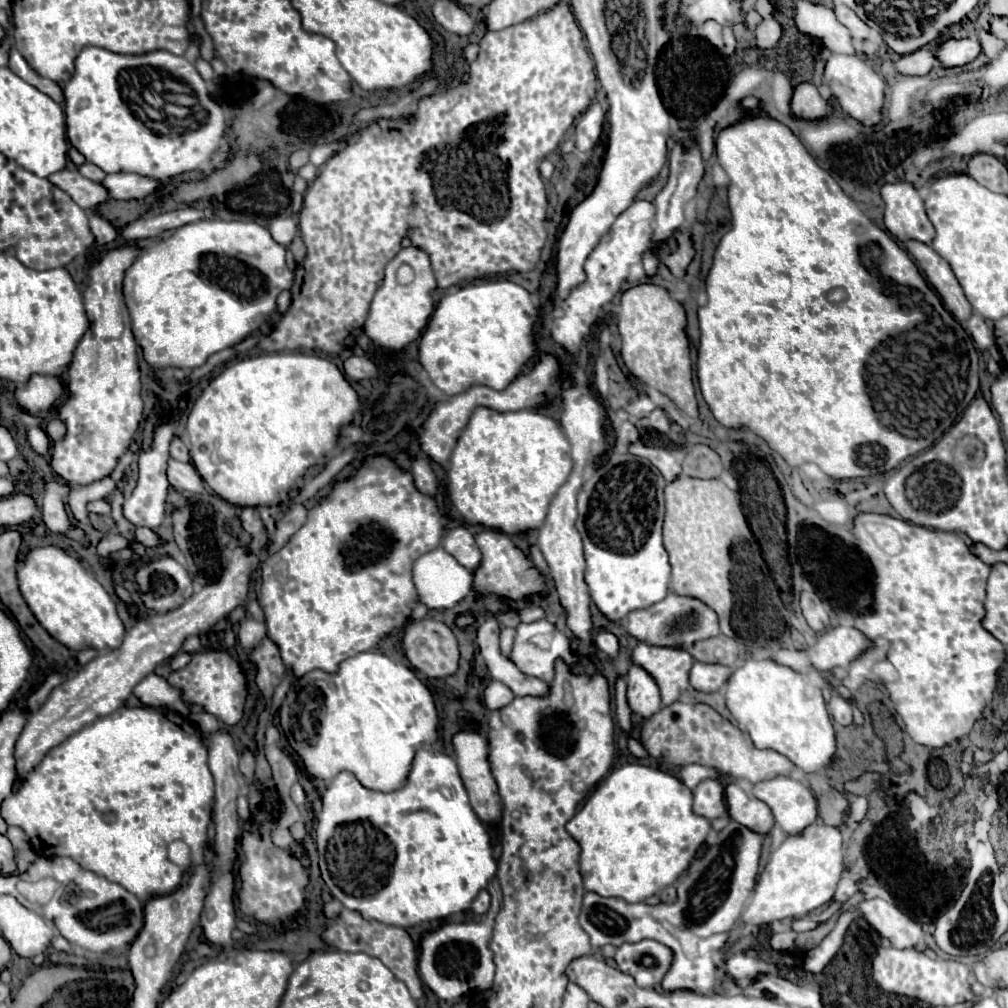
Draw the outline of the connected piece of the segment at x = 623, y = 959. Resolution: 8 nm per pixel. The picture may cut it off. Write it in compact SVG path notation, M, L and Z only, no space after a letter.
M655 940L623 944L615 954L617 968L625 974L631 974L641 988L659 986L671 966L671 960L671 950Z

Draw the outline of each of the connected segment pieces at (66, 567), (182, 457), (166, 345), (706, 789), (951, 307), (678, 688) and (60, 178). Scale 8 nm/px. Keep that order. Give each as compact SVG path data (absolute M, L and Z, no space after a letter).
M41 546L25 554L17 568L19 590L39 624L69 650L121 646L125 628L117 616L115 602L107 590L83 568L83 564L59 546Z
M177 436L171 440L171 458L173 460L179 460L179 462L191 462L191 456L189 456L187 446Z
M201 220L195 224L187 224L179 230L175 230L171 236L155 242L149 248L143 248L141 254L137 256L137 260L129 266L129 270L125 272L125 280L123 280L123 296L125 296L125 304L129 308L131 314L131 328L135 334L135 340L141 344L143 348L143 356L145 360L153 366L153 368L165 368L165 366L173 366L173 368L197 368L201 364L205 364L205 360L225 348L231 348L239 342L243 342L251 332L257 332L259 326L271 316L271 312L275 310L275 300L283 290L289 290L293 284L293 272L287 268L285 264L285 248L281 244L277 244L269 230L265 226L259 226L255 222L227 222L227 220Z
M703 780L693 790L693 812L709 820L719 818L727 812L725 806L725 788L719 780Z
M907 240L903 242L905 250L915 258L917 266L925 272L927 280L933 284L933 288L939 292L945 308L959 320L967 320L971 316L971 304L965 298L965 292L961 284L957 282L953 270L949 268L947 260L941 258L929 244L923 244L919 240Z
M639 642L633 650L633 662L643 666L657 682L663 704L673 704L689 688L689 668L693 658L685 648L665 648Z
M59 170L51 174L49 180L57 188L67 192L83 210L89 210L89 212L97 210L97 206L109 200L109 192L105 192L105 188L101 188L99 182L93 182L81 176L77 170Z

